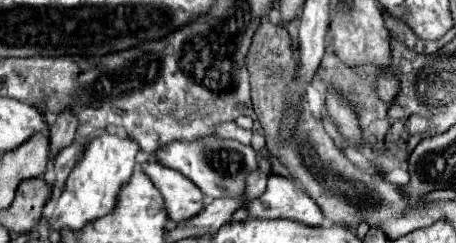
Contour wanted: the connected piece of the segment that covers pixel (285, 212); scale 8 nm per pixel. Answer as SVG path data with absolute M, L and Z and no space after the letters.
M270 174L264 194L254 198L254 202L246 202L244 208L252 218L288 218L308 226L324 224L324 214L318 204L292 178L280 174Z

